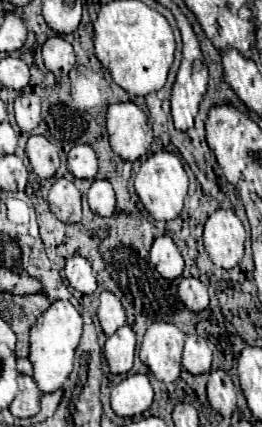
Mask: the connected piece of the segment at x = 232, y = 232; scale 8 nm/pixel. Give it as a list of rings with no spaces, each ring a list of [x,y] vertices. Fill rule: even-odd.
[[[216,210],[204,226],[204,248],[218,268],[234,268],[244,254],[244,226],[234,210]]]

